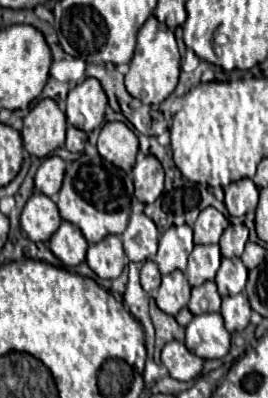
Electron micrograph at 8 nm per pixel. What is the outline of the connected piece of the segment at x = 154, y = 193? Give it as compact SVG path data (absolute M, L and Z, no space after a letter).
M146 155L134 165L136 197L142 203L154 203L164 192L165 173L160 161L154 155Z

